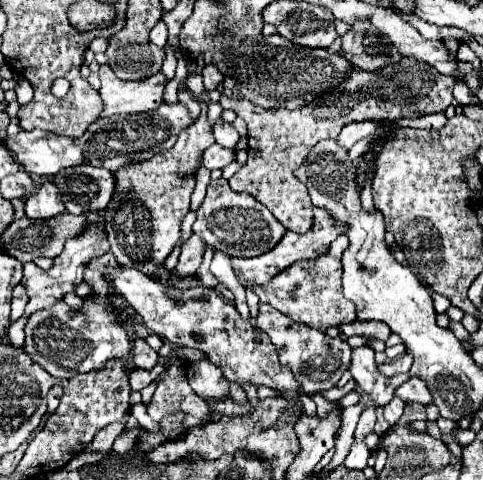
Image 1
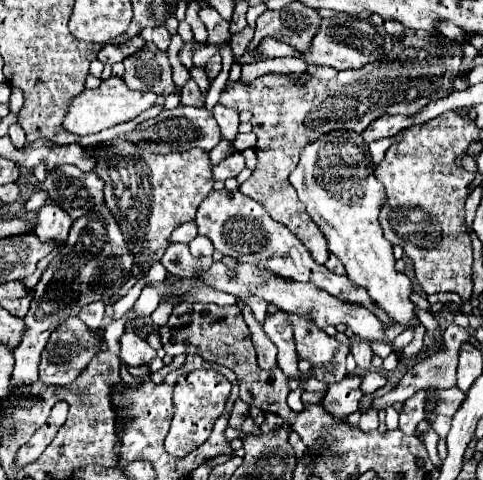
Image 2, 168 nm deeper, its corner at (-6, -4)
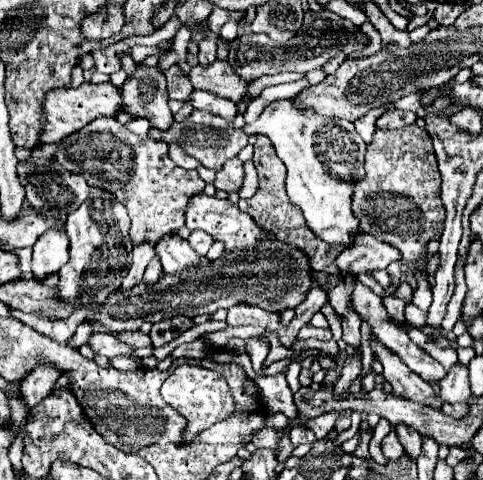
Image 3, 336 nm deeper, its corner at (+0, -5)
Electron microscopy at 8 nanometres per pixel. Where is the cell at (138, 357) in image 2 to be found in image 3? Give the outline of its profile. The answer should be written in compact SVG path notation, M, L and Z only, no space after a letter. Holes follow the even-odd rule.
M97 332L89 338L89 346L93 348L95 354L115 358L115 356L133 356L133 348L125 342L121 342L115 334L105 334Z

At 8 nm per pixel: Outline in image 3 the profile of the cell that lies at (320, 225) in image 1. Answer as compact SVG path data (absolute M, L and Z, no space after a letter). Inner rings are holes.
M365 234L361 238L361 244L357 244L357 248L344 249L335 258L335 266L341 272L357 276L359 272L373 272L379 268L387 268L393 260L399 258L401 254L395 248L389 248L389 244L381 244L379 240L373 240L373 236Z

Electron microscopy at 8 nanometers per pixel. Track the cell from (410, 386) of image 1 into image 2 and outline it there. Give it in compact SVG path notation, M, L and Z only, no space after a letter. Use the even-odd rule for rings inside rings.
M457 387L453 389L441 389L441 391L433 391L439 399L437 399L437 405L433 409L435 415L447 415L447 417L453 417L455 411L459 409L459 403L463 403L465 399L465 393L459 391Z

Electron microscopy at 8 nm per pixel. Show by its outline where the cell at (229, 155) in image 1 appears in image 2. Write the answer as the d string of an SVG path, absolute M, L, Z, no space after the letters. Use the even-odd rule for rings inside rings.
M233 153L231 157L223 159L219 165L213 167L213 177L219 181L227 181L231 177L237 177L245 169L245 157L241 153Z

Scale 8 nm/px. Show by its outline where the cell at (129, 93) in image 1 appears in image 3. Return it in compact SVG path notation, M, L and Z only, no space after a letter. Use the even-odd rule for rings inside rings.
M85 82L79 88L63 88L57 92L49 92L45 98L45 128L41 134L41 142L61 142L65 136L71 136L73 132L81 130L85 124L95 120L97 116L117 116L123 110L123 98L121 90L115 88L111 82L103 84L91 84Z

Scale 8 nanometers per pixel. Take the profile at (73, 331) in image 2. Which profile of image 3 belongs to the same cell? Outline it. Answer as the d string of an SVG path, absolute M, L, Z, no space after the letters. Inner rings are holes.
M39 364L31 376L27 376L21 384L21 394L27 400L27 406L33 408L35 404L39 404L55 386L55 382L59 380L61 370L57 370L53 364Z

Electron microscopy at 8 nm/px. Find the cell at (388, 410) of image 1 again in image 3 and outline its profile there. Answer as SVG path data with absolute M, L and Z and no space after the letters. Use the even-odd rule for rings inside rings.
M403 422L395 424L395 432L397 432L397 436L399 436L403 448L409 450L409 456L417 458L419 452L421 452L421 434L419 434L417 430L413 430L411 426L403 424Z

